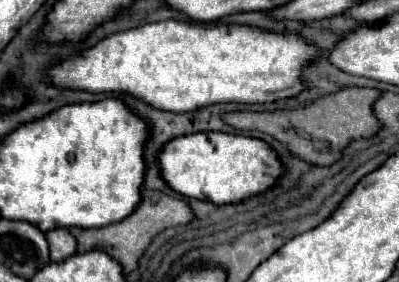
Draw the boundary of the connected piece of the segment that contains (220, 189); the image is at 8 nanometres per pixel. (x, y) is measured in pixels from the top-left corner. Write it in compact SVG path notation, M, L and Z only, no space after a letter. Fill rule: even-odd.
M196 132L170 140L158 154L158 166L162 180L172 190L186 198L208 200L212 204L242 202L268 190L284 172L276 152L264 140L224 132ZM230 166L236 168L236 176L226 176Z

